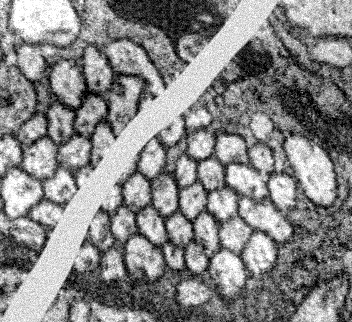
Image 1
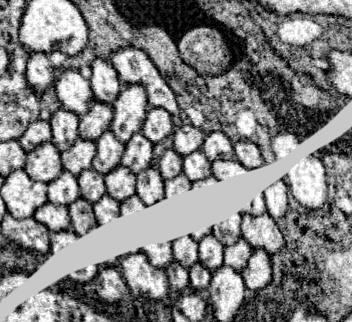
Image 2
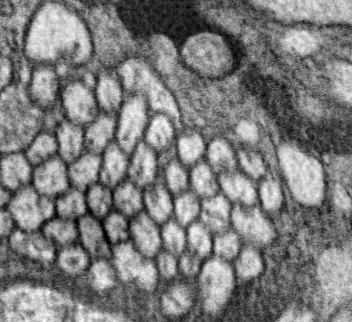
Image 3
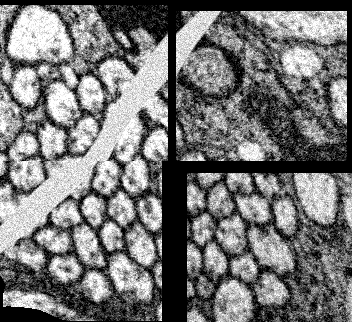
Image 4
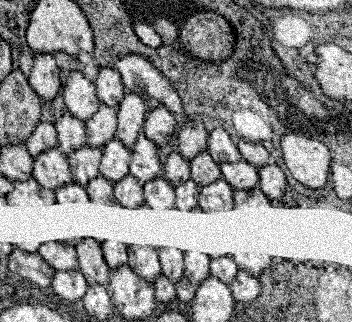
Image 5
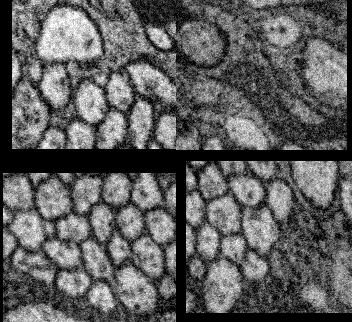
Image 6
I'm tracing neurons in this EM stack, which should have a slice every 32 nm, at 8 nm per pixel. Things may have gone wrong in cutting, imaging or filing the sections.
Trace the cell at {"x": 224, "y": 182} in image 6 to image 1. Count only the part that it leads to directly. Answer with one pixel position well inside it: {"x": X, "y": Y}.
{"x": 212, "y": 173}

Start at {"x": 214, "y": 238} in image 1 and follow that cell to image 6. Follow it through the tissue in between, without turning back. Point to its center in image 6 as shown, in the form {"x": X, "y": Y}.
{"x": 209, "y": 240}

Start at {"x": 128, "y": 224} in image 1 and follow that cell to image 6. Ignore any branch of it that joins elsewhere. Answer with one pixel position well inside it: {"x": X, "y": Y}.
{"x": 119, "y": 250}

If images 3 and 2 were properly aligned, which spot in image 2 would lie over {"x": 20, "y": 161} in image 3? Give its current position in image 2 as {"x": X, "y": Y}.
{"x": 13, "y": 150}

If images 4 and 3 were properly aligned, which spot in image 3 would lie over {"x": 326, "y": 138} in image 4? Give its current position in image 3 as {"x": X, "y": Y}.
{"x": 322, "y": 119}

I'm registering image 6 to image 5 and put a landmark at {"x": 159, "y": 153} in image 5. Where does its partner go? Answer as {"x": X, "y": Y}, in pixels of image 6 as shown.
{"x": 161, "y": 178}

